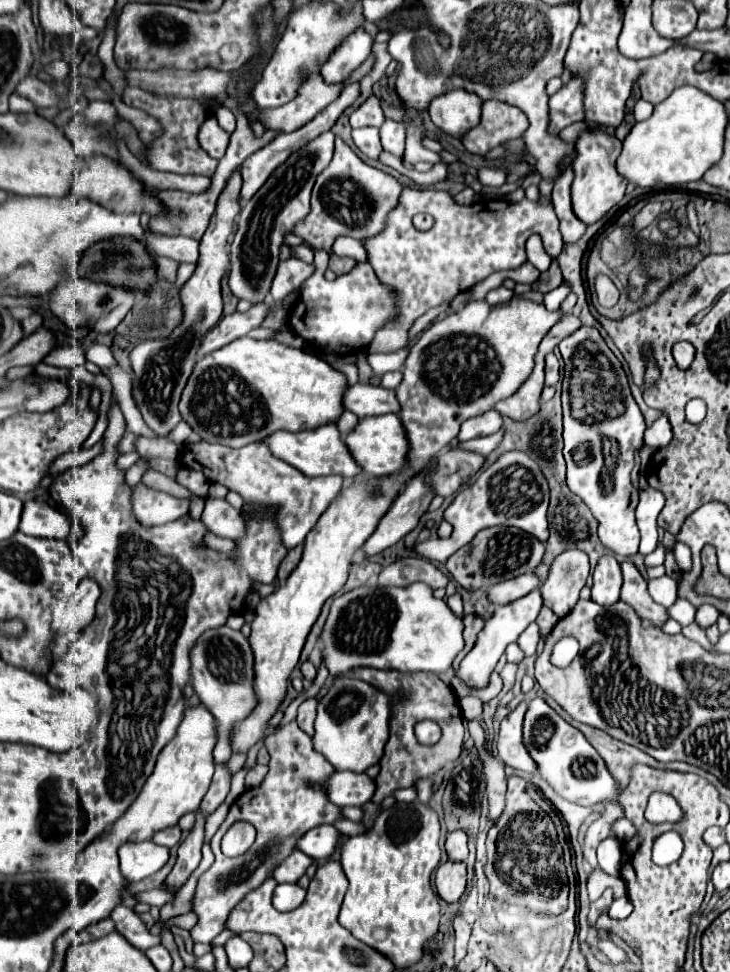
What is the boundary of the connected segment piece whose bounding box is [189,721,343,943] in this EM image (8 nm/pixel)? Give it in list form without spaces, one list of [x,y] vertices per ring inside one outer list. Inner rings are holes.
[[[295,721],[267,735],[265,747],[271,755],[265,781],[255,789],[245,789],[237,797],[227,813],[225,823],[213,835],[211,849],[215,855],[215,863],[199,877],[195,895],[191,899],[191,911],[197,915],[197,925],[189,931],[193,943],[211,943],[225,929],[229,913],[239,905],[239,901],[243,901],[243,895],[247,895],[247,891],[255,891],[255,887],[261,887],[265,879],[273,877],[273,869],[279,867],[279,863],[283,863],[287,855],[291,855],[305,831],[323,823],[333,825],[335,821],[343,819],[341,809],[327,799],[327,791],[313,791],[307,787],[307,781],[323,785],[323,779],[327,779],[327,775],[333,775],[335,767],[331,767],[311,747],[311,739],[299,729]],[[235,821],[249,821],[251,825],[255,825],[257,839],[245,855],[229,859],[221,853],[219,841]]]

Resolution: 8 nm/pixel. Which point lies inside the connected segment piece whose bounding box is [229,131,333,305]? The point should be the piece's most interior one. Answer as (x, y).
(284, 199)

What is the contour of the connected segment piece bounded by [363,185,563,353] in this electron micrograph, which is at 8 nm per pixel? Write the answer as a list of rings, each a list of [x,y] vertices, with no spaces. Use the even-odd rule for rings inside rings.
[[[403,185],[397,207],[387,215],[387,223],[379,235],[363,239],[367,257],[377,277],[393,285],[399,297],[397,323],[377,331],[367,347],[367,353],[393,353],[409,343],[409,329],[413,323],[433,307],[451,301],[459,291],[471,289],[495,271],[517,269],[525,259],[525,241],[529,235],[539,233],[551,257],[561,253],[563,239],[559,233],[559,219],[553,205],[541,197],[541,203],[523,199],[521,203],[509,201],[479,201],[475,205],[459,205],[447,191],[437,189],[411,189]],[[427,213],[433,217],[429,231],[413,227],[413,215]]]

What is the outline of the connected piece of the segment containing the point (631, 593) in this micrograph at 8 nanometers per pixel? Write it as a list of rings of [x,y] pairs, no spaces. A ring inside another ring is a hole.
[[[629,559],[621,563],[621,571],[623,571],[621,601],[631,605],[641,619],[651,619],[659,627],[667,619],[667,609],[651,599],[647,591],[647,581],[641,577],[637,567]]]

